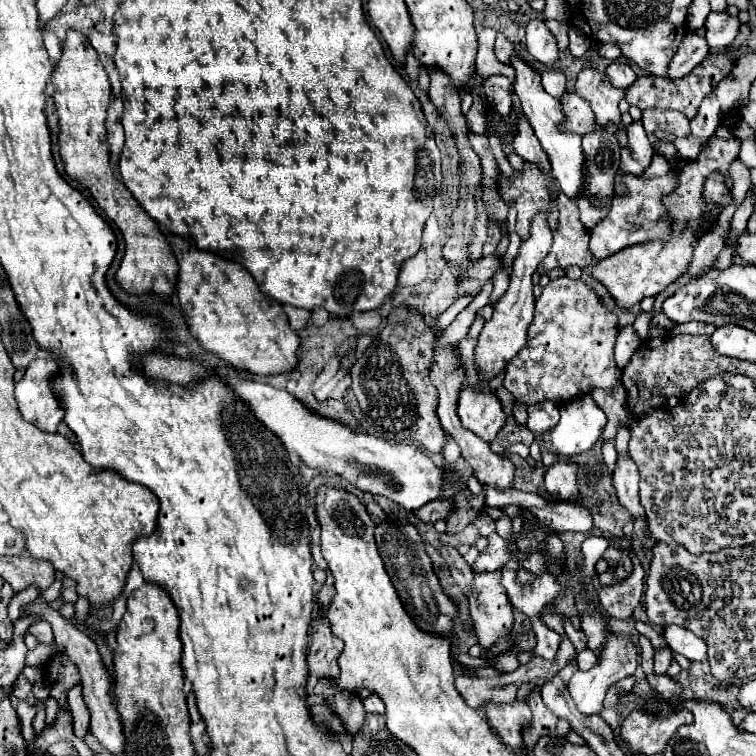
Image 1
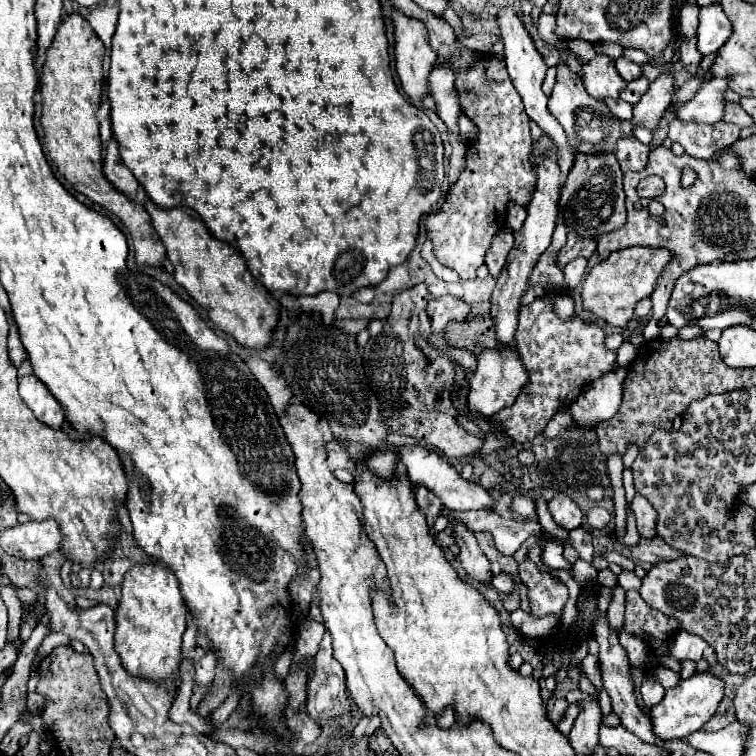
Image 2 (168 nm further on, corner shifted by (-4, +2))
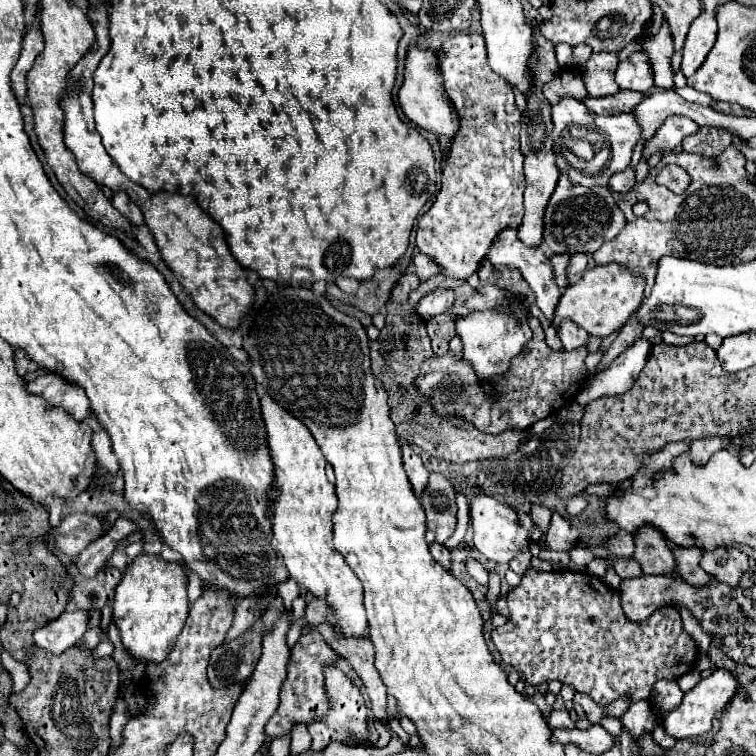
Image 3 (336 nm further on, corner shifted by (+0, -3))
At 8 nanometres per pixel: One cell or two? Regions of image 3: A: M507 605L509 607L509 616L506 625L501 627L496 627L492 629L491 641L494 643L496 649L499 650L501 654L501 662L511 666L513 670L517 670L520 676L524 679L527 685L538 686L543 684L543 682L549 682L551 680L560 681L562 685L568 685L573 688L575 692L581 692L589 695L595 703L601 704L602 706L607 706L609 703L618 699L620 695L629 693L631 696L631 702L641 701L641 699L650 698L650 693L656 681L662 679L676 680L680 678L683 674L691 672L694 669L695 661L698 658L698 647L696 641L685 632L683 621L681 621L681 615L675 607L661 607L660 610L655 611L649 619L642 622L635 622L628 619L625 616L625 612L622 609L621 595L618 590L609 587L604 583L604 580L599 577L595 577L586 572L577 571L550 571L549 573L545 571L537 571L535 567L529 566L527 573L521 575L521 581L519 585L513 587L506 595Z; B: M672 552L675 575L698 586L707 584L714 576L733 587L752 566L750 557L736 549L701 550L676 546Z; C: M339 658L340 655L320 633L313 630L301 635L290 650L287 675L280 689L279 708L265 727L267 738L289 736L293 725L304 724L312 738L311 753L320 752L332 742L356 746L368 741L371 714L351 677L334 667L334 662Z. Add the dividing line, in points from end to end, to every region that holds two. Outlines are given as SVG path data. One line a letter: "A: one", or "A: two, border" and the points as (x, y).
A: one
B: two, border (702, 550), (699, 564), (711, 576)
C: two, border (332, 664), (327, 664), (321, 670), (327, 708), (306, 726)

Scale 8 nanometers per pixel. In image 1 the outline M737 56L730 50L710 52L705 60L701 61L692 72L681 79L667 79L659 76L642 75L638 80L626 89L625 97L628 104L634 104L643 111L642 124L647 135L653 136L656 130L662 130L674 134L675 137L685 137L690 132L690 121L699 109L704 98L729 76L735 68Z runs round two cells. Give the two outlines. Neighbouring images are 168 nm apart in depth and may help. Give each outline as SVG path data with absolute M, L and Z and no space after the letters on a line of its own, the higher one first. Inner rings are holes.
M730 50L710 52L705 60L702 60L701 64L693 68L692 72L684 78L670 80L648 74L639 76L638 80L626 89L625 97L629 105L634 104L642 111L650 107L678 110L691 121L696 116L700 103L715 89L717 84L721 83L721 80L729 76L736 63L737 56Z
M650 107L643 109L642 124L647 135L653 136L656 130L685 137L690 132L690 120L678 110Z

